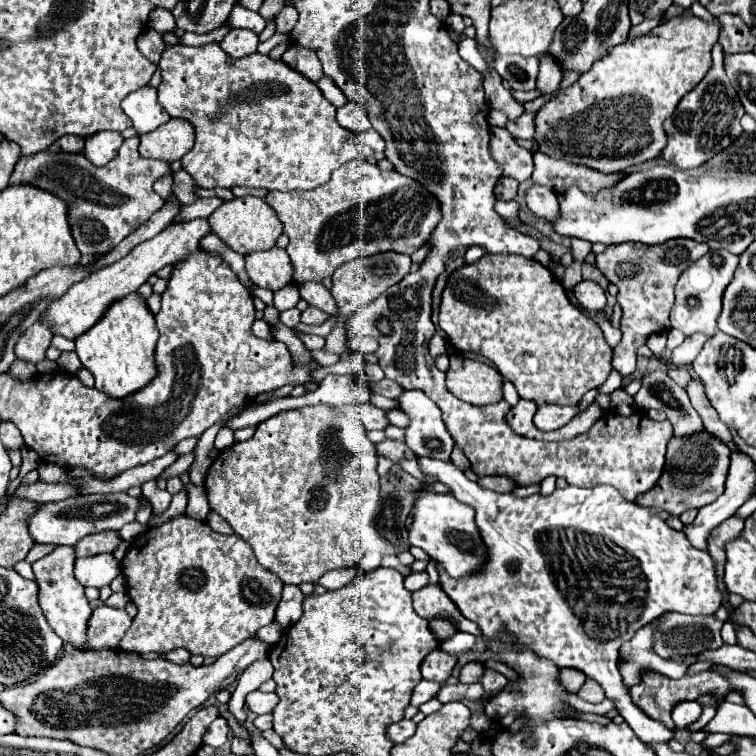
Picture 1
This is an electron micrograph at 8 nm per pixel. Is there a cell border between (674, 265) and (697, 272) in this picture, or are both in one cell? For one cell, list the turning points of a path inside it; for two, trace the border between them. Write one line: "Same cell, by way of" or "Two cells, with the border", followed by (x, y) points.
Two cells, with the border (671, 329), (670, 311), (675, 301), (674, 289), (679, 276), (710, 249)

